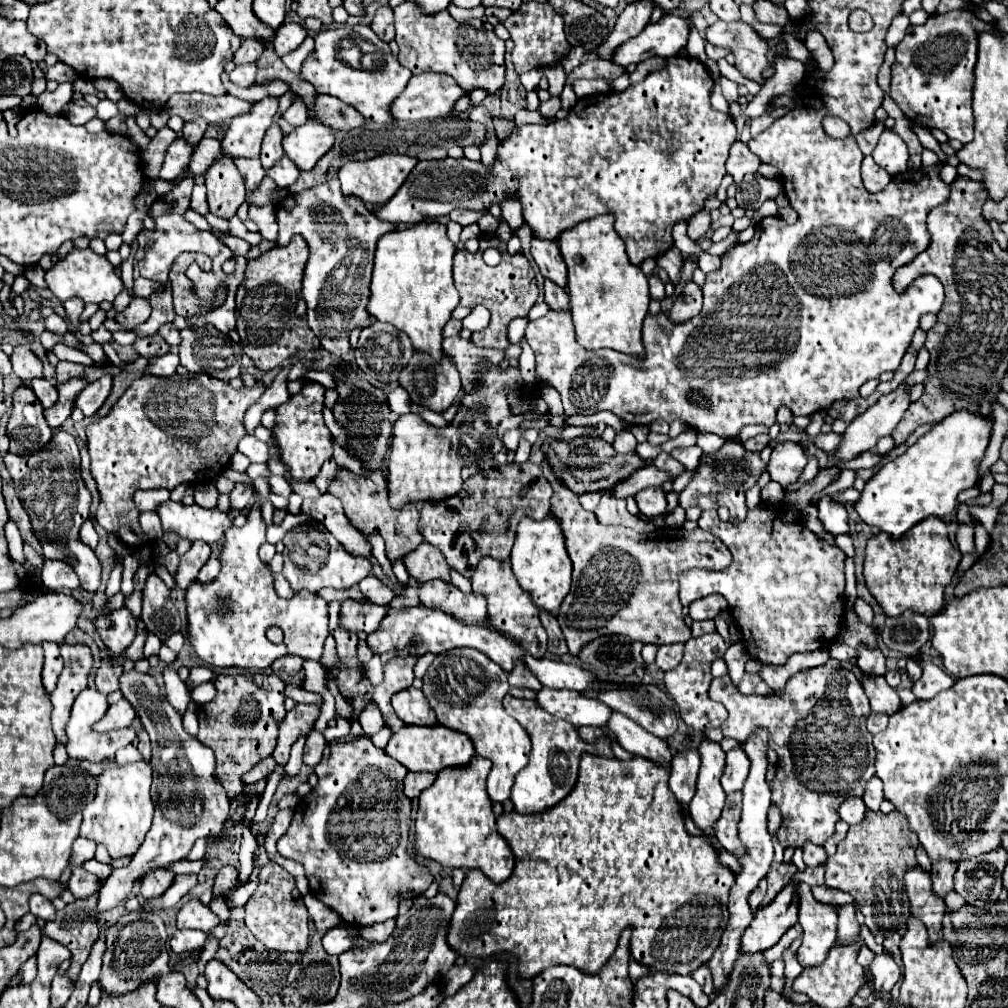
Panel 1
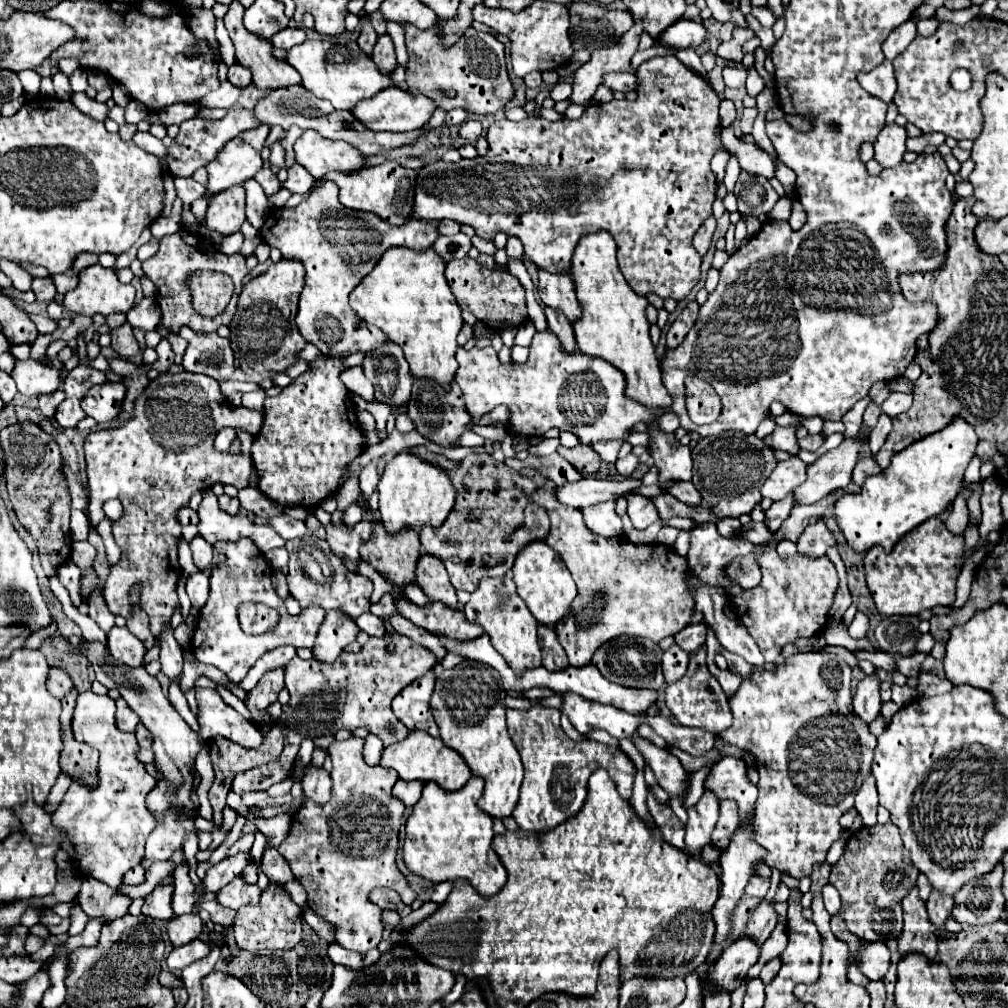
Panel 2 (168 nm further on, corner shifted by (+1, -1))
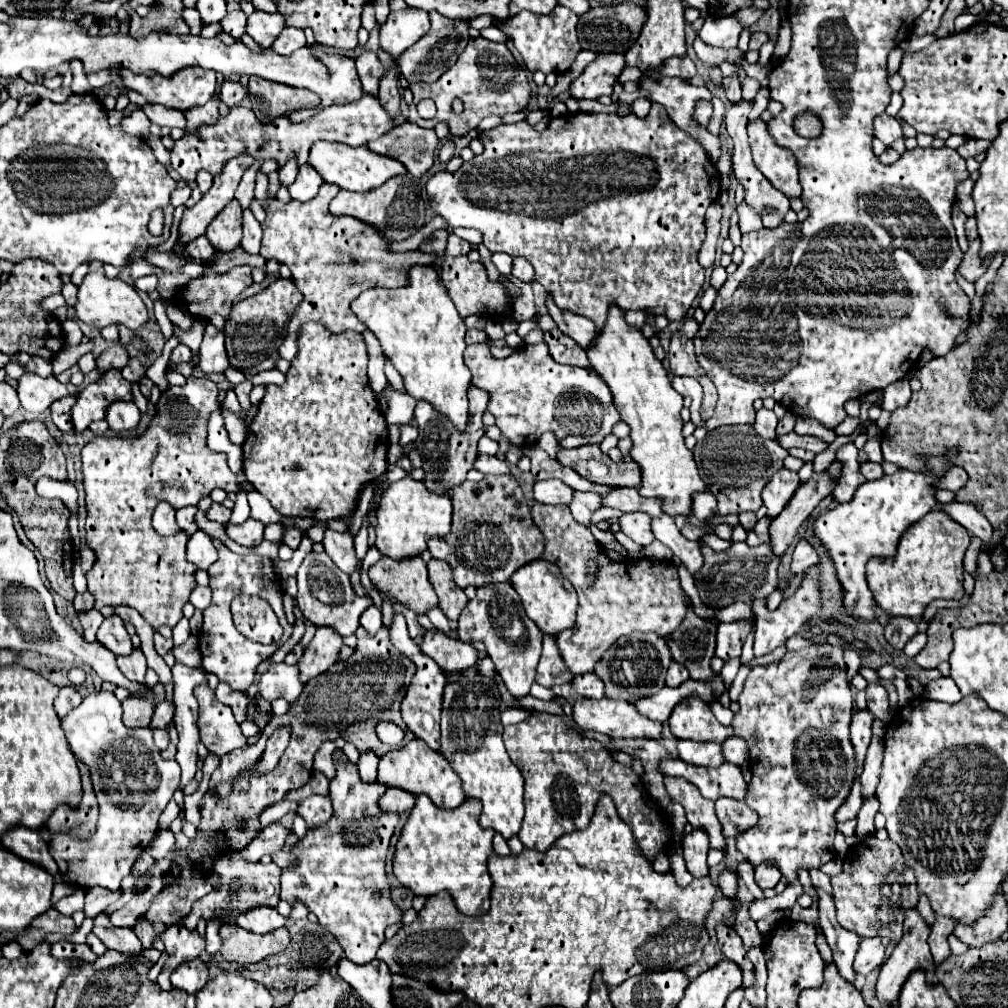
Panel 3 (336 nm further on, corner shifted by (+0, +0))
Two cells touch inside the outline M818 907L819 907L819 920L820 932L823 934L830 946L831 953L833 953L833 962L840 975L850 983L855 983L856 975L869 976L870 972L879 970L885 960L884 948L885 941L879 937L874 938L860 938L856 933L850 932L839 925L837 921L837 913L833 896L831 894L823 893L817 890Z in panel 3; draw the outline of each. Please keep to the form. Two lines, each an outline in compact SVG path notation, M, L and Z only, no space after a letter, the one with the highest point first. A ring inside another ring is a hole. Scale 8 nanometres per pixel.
M817 890L820 932L823 934L833 953L833 962L840 975L850 983L855 983L856 973L853 968L856 952L861 938L839 925L833 896Z
M879 937L861 938L853 964L856 975L869 976L870 972L879 970L885 960L884 948L885 941Z

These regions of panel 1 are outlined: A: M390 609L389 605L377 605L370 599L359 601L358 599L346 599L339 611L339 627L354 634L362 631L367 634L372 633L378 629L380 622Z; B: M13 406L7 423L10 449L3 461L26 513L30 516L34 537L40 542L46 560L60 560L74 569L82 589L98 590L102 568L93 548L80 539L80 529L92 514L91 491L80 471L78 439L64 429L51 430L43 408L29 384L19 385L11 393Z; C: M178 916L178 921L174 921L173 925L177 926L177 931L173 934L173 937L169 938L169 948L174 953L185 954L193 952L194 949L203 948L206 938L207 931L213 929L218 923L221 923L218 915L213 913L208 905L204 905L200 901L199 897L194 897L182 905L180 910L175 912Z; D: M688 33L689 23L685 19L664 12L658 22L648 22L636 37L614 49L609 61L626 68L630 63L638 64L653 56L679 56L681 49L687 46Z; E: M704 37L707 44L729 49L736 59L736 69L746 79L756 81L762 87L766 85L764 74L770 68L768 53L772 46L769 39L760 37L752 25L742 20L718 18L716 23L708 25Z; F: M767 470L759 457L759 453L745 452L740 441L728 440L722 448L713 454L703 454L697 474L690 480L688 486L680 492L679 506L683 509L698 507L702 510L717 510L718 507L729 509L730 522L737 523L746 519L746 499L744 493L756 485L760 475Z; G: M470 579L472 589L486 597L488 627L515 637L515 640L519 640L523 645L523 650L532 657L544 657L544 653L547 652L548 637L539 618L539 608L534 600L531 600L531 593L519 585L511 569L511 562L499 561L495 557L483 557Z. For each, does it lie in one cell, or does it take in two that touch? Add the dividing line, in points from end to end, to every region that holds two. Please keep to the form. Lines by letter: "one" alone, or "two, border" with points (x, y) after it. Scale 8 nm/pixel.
A: one
B: two, border (54, 431), (43, 447), (36, 452), (24, 455), (8, 452)
C: two, border (178, 929), (195, 928), (206, 933)
D: one
E: one
F: one
G: one

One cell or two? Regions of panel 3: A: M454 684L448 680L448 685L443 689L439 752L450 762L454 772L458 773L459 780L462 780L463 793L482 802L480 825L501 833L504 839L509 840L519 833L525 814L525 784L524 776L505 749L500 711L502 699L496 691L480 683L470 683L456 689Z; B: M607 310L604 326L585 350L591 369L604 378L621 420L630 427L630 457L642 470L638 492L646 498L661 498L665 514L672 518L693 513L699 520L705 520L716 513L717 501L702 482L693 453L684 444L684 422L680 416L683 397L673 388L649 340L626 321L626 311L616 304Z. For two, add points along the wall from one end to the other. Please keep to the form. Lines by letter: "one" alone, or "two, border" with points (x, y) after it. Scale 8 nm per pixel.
A: one
B: two, border (707, 490), (697, 491), (691, 496), (690, 510), (692, 512)

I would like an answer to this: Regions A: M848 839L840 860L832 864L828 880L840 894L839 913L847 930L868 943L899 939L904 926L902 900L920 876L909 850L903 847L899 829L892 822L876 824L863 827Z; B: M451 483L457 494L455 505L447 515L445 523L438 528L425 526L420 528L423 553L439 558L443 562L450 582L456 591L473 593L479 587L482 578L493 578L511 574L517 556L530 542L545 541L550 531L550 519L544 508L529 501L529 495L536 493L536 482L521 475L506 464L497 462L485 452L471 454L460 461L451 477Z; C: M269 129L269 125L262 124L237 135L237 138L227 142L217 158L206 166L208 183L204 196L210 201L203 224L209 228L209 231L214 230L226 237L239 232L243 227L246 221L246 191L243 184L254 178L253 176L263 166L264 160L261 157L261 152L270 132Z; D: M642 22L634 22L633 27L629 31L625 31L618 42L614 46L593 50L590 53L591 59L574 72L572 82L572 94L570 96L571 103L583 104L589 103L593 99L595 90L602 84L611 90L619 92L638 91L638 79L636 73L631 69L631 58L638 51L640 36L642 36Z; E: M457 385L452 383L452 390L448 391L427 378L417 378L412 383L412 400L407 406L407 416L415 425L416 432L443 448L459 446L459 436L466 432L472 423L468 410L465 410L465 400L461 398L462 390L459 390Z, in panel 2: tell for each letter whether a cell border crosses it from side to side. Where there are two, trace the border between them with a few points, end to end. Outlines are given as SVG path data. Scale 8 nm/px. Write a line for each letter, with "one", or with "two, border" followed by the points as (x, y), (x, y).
A: one
B: one
C: two, border (242, 185), (235, 184), (228, 189), (216, 193), (210, 199)
D: two, border (632, 70), (609, 72), (602, 79), (603, 83)
E: one

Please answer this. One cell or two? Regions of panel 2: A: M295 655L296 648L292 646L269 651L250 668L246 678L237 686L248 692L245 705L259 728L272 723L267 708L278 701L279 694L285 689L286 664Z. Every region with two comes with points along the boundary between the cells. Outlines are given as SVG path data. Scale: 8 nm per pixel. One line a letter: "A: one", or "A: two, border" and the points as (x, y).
A: two, border (285, 667), (280, 665), (267, 671), (249, 692)

